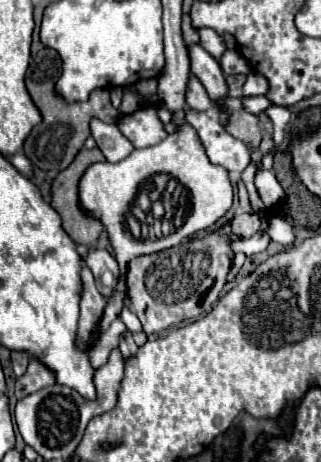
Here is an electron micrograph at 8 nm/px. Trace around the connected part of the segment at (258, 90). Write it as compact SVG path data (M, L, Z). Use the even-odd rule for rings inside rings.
M249 73L243 85L243 97L257 97L265 95L269 89L269 81L261 73Z

